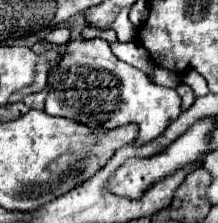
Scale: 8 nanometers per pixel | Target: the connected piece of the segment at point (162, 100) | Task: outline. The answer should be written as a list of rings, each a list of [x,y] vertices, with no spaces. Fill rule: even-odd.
[[[102,39],[82,41],[80,55],[78,41],[70,41],[66,55],[62,57],[58,69],[52,71],[48,81],[50,95],[44,107],[46,113],[104,129],[114,129],[124,123],[138,123],[138,143],[156,139],[182,113],[180,95],[174,89],[152,83],[142,71],[116,59],[112,51],[108,51],[108,43]]]

